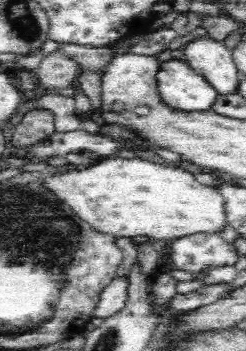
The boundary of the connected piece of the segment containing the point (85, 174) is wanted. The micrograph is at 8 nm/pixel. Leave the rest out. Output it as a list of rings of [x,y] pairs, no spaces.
[[[105,158],[89,168],[46,178],[55,193],[59,193],[77,215],[80,215],[97,232],[114,238],[131,238],[145,235],[155,241],[169,240],[193,234],[220,234],[230,226],[227,201],[215,186],[199,183],[194,174],[183,168],[164,167],[145,159]]]

